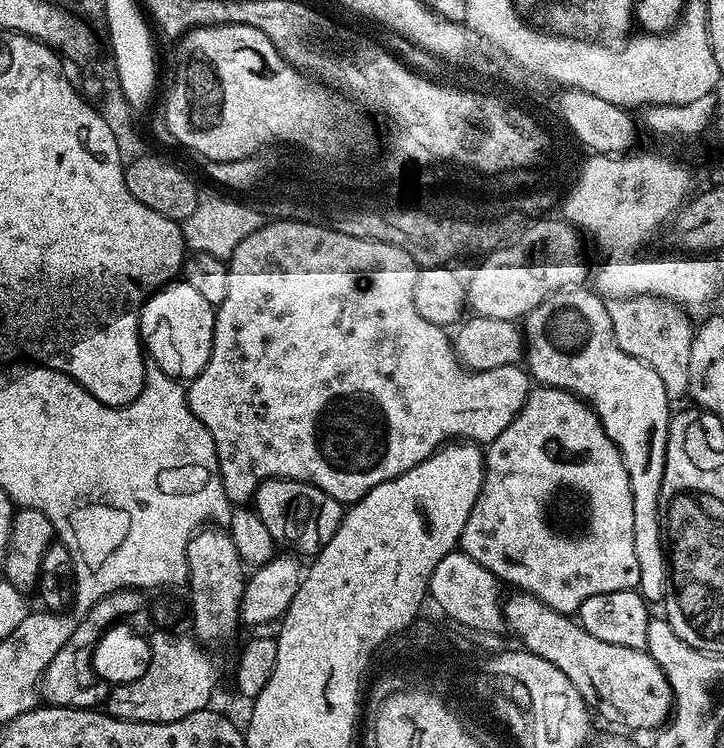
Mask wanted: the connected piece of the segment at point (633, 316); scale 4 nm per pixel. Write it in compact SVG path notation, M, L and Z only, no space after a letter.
M661 296L609 297L605 304L619 348L652 367L654 374L662 378L669 401L685 399L690 386L693 317L673 300L663 300Z

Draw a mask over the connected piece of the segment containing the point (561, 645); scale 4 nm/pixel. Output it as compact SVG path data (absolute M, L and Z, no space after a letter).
M521 591L512 595L516 596L503 601L507 631L512 631L527 651L558 666L574 682L578 694L582 694L585 705L595 715L597 712L602 719L617 720L628 728L651 730L659 729L669 719L674 707L672 687L648 651L602 642L602 638L594 638L594 634L581 628L571 615L555 612L537 596Z

